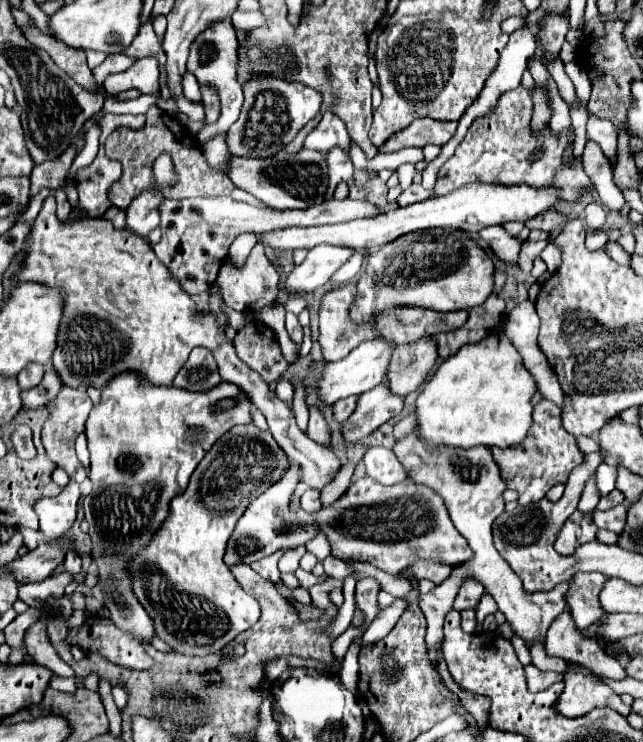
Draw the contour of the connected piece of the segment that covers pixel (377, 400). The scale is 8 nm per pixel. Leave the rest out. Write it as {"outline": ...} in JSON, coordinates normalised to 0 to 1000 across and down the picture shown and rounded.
{"outline":[[[599,513],[589,516],[589,522],[580,522],[558,535],[555,551],[533,570],[533,589],[540,594],[558,594],[599,567],[617,562],[627,551],[627,540],[630,538],[621,538],[621,532],[608,532],[608,527],[602,527]]]}

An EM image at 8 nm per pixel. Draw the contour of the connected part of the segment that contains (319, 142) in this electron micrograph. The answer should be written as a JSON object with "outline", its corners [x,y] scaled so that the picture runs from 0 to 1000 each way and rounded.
{"outline":[[[505,150],[499,166],[477,182],[474,201],[512,204],[521,195],[527,195],[537,204],[543,204],[543,182],[540,182],[537,166],[518,150]]]}

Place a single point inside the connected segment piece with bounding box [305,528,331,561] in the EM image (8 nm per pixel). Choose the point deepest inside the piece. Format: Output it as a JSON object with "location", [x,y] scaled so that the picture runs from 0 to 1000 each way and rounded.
{"location":[496,736]}

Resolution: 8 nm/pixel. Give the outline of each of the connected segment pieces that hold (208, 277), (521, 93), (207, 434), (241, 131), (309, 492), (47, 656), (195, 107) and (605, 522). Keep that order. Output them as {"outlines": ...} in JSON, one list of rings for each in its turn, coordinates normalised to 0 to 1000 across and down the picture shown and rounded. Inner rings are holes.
{"outlines":[[[[306,265],[306,268],[257,268],[250,276],[250,325],[238,333],[244,349],[263,360],[266,371],[278,376],[281,387],[294,398],[306,398],[325,392],[347,349],[353,346],[356,330],[375,314],[415,314],[431,311],[434,306],[477,306],[477,303],[505,303],[505,301],[530,301],[546,295],[561,295],[583,290],[586,282],[571,271],[502,271],[481,282],[465,284],[428,284],[428,282],[403,282],[375,271],[362,271],[359,265]]],[[[807,115],[804,120],[795,120],[788,125],[782,125],[770,142],[770,147],[764,147],[760,152],[742,158],[720,193],[711,198],[711,204],[701,209],[701,214],[683,228],[680,236],[680,247],[677,247],[677,263],[695,263],[698,257],[705,257],[708,252],[720,252],[726,247],[776,247],[776,249],[829,249],[829,252],[844,252],[844,249],[866,249],[876,255],[879,260],[879,271],[900,271],[907,260],[919,257],[925,249],[919,247],[916,236],[907,228],[907,217],[891,212],[888,214],[888,225],[876,222],[876,209],[882,201],[891,201],[891,187],[888,187],[888,174],[876,174],[876,177],[857,177],[854,168],[841,171],[838,177],[826,177],[826,123],[832,120],[816,120],[813,115]]],[[[188,500],[173,516],[163,516],[157,527],[157,540],[142,551],[135,565],[135,594],[142,608],[142,670],[132,670],[132,699],[138,705],[138,724],[145,729],[142,751],[154,761],[154,791],[166,802],[163,818],[173,823],[173,837],[194,853],[207,856],[213,864],[232,867],[241,856],[235,832],[216,815],[204,796],[204,783],[198,778],[198,751],[222,740],[241,713],[263,694],[263,675],[291,659],[294,643],[328,605],[328,600],[353,584],[359,575],[375,570],[393,570],[390,565],[390,538],[362,516],[344,513],[341,522],[328,527],[285,527],[275,522],[241,522],[229,516],[216,500]]],[[[390,101],[378,123],[381,136],[375,155],[353,177],[353,195],[362,209],[409,214],[434,206],[446,193],[459,187],[459,182],[477,168],[477,163],[493,155],[499,144],[499,128],[490,120],[471,112],[446,112],[421,101]]],[[[477,659],[467,671],[468,683],[479,691],[493,690],[501,678],[498,674],[498,662],[493,659]]],[[[86,829],[76,832],[76,834],[70,834],[70,837],[62,833],[59,838],[42,848],[39,853],[39,868],[44,880],[58,894],[70,894],[70,899],[82,902],[86,910],[95,910],[95,912],[117,912],[114,902],[110,902],[104,894],[98,894],[98,891],[92,888],[92,883],[86,880],[86,875],[79,872],[76,861],[73,861],[75,836],[86,836]]],[[[288,129],[277,131],[277,147],[288,152],[295,162],[313,164],[319,160],[317,146],[313,140],[295,137]]],[[[966,678],[947,689],[922,689],[922,705],[935,713],[947,713],[956,718],[966,718],[972,710],[972,694],[975,694],[975,681]]]]}

